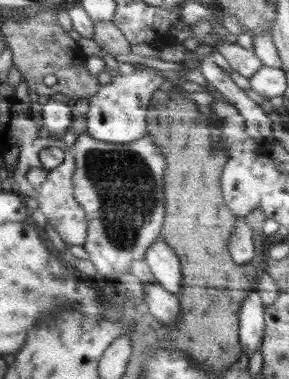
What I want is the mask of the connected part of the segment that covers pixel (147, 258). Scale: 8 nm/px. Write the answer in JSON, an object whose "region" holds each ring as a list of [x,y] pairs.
{"region":[[[160,239],[150,245],[144,253],[143,261],[149,266],[150,272],[160,285],[178,295],[182,288],[180,261],[168,243]]]}

